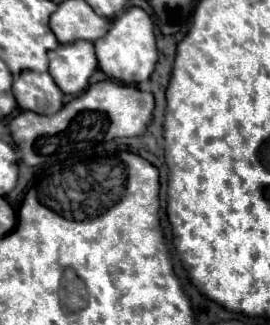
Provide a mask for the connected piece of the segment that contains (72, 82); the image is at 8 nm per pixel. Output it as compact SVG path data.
M75 41L49 51L49 73L63 93L77 95L89 87L89 77L97 69L91 41Z

